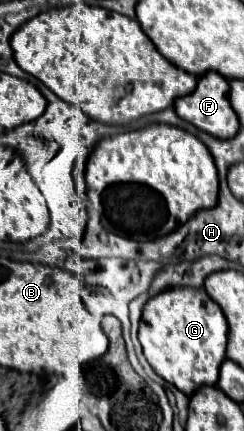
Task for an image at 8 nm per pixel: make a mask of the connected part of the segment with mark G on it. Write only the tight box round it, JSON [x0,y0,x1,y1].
[139,286,227,394]

